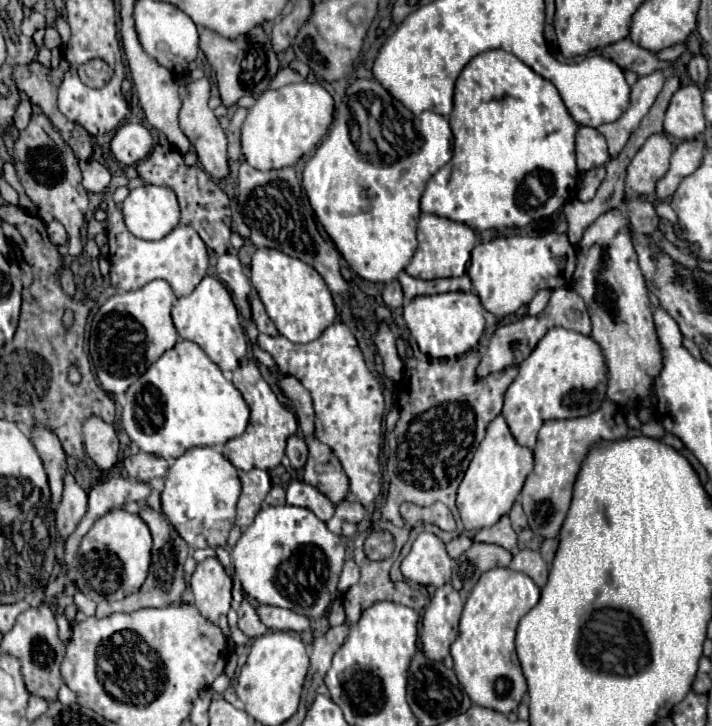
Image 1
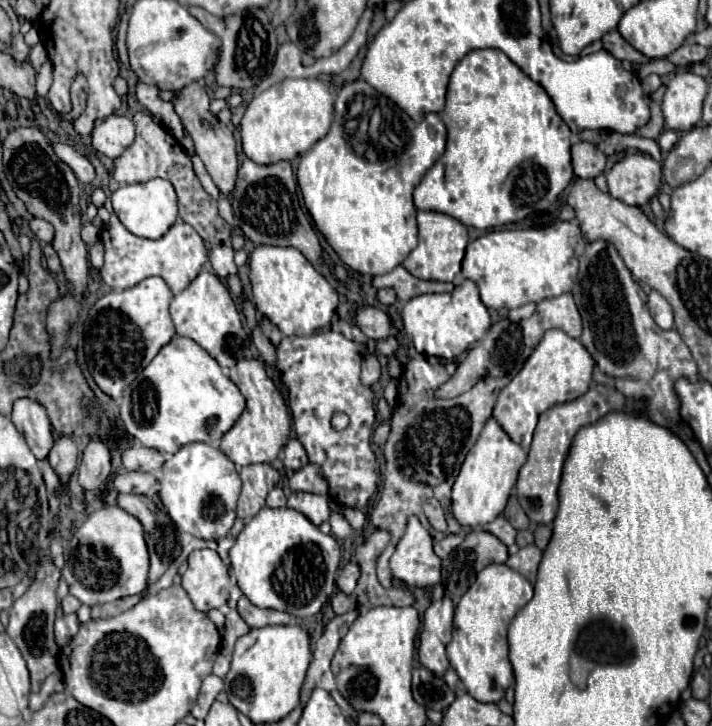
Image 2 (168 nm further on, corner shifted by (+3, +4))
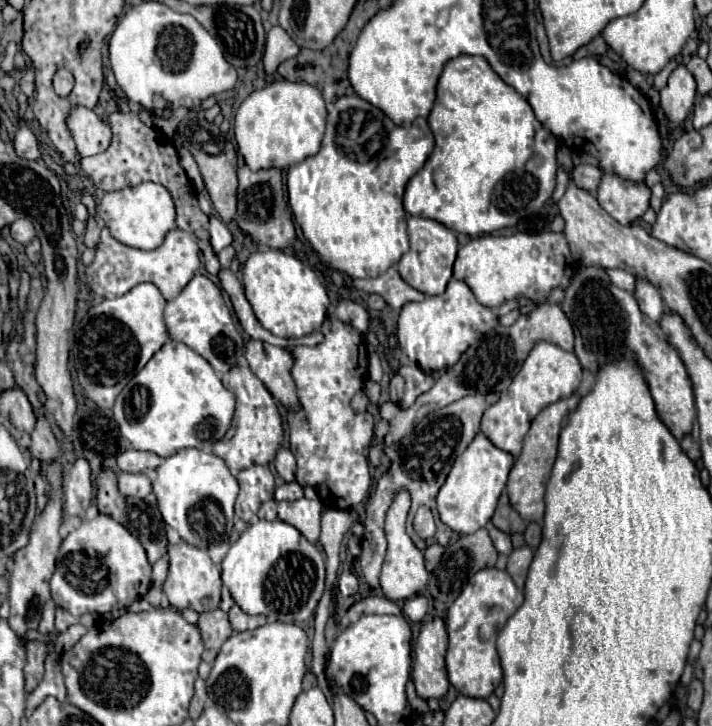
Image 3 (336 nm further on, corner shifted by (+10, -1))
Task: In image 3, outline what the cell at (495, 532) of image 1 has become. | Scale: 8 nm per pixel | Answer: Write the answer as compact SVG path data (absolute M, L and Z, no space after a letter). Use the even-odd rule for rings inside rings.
M488 523L488 525L486 525L486 529L488 529L488 533L490 533L492 541L494 541L494 547L496 547L500 553L510 555L510 553L512 553L510 535L508 535L508 533L504 533L504 531L500 531L500 529L496 529L492 523Z

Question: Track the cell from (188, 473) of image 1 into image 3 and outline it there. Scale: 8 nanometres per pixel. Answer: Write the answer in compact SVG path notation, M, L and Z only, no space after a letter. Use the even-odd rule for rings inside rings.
M180 449L176 455L162 461L152 483L158 497L158 509L166 525L174 527L178 535L200 549L228 541L234 527L234 501L238 495L238 481L226 469L226 463L212 451Z

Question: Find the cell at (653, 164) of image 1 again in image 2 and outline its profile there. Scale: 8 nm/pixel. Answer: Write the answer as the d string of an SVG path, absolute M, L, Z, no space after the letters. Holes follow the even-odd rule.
M625 156L605 172L609 194L629 206L645 206L661 184L661 164L645 156Z

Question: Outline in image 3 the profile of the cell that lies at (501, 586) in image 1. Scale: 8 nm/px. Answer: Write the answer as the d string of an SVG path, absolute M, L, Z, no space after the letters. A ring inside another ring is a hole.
M492 567L478 571L468 581L458 599L450 605L445 624L448 637L452 637L452 645L448 645L446 653L446 671L450 683L462 695L488 699L500 685L502 667L496 653L496 637L508 617L513 615L523 602L523 592L516 589L512 577L506 571Z

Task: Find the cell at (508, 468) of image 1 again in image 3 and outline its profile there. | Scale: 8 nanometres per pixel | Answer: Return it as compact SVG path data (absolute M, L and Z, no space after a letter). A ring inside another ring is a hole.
M482 431L474 437L468 449L454 461L446 483L440 487L436 497L438 513L442 523L446 523L456 533L474 533L488 525L494 515L500 493L506 487L508 473L514 465L514 457L498 449Z

